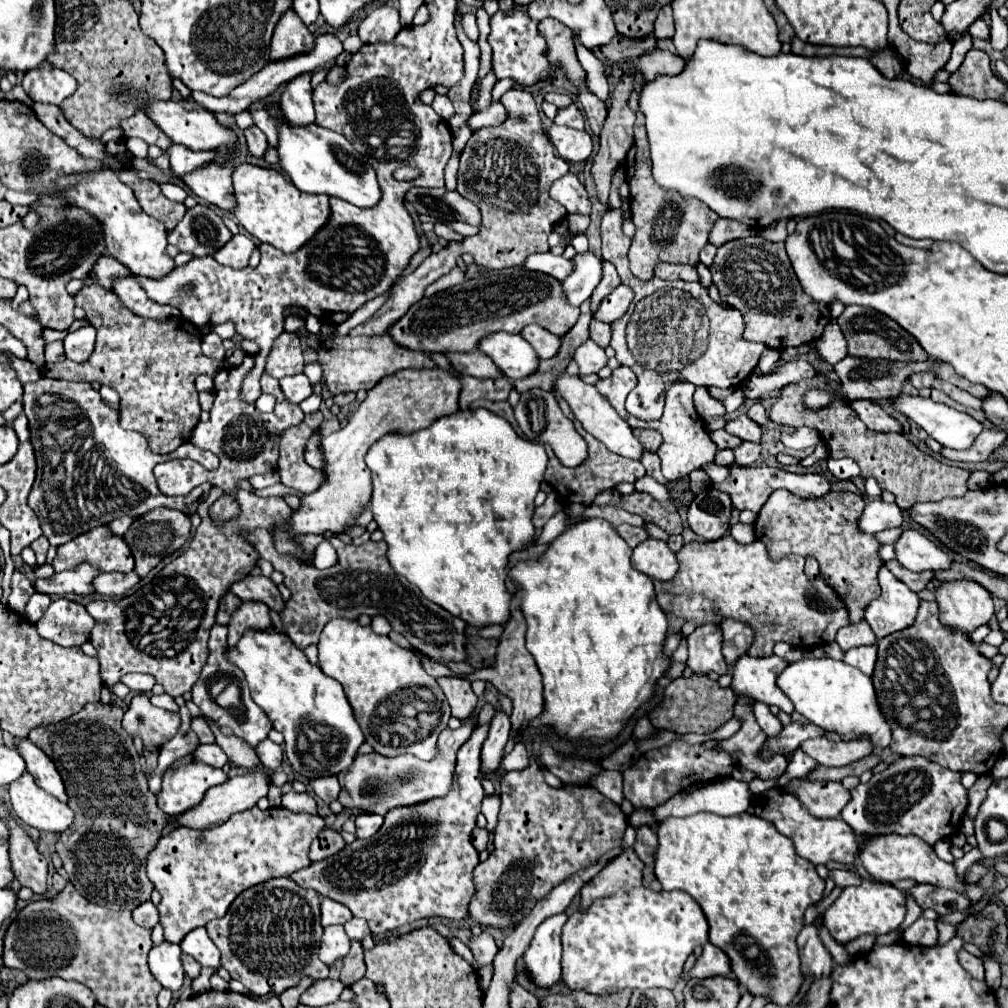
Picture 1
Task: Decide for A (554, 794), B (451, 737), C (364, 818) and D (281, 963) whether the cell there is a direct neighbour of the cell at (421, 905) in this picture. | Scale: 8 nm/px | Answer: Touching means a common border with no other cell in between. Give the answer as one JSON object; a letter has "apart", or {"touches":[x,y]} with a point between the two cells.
{"A":{"touches":[474,888]},"B":{"touches":[451,781]},"C":{"touches":[375,833]},"D":{"touches":[305,887]}}

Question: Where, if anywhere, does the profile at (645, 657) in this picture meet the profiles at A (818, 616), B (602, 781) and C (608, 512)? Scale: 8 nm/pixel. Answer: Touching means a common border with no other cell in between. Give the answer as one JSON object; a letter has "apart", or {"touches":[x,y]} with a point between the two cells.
{"A":{"touches":[656,599]},"B":"apart","C":{"touches":[600,517]}}

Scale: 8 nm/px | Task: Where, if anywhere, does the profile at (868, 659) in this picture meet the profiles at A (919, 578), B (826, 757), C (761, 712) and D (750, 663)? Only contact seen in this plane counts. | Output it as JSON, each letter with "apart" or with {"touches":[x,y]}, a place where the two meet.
{"A":"apart","B":"apart","C":"apart","D":"apart"}

